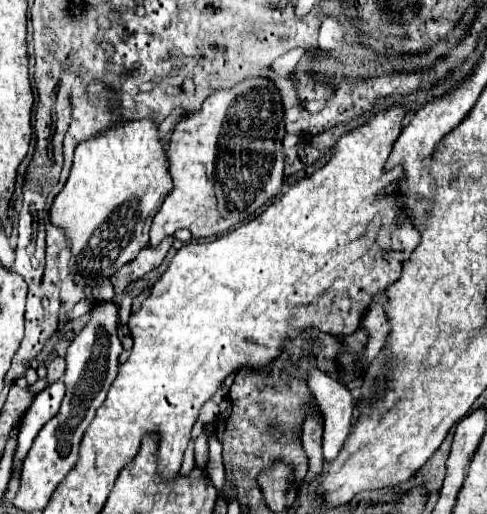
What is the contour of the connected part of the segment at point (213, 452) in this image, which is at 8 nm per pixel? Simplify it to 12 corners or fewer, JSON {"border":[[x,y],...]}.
{"border":[[215,433],[208,440],[207,472],[216,489],[225,482],[222,446]]}

